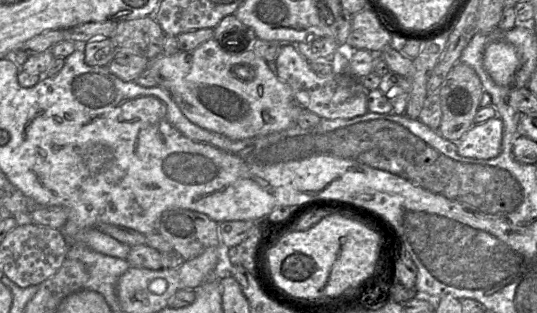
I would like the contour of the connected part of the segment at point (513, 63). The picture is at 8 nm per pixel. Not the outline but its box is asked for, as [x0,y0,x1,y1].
[483,42,520,85]

